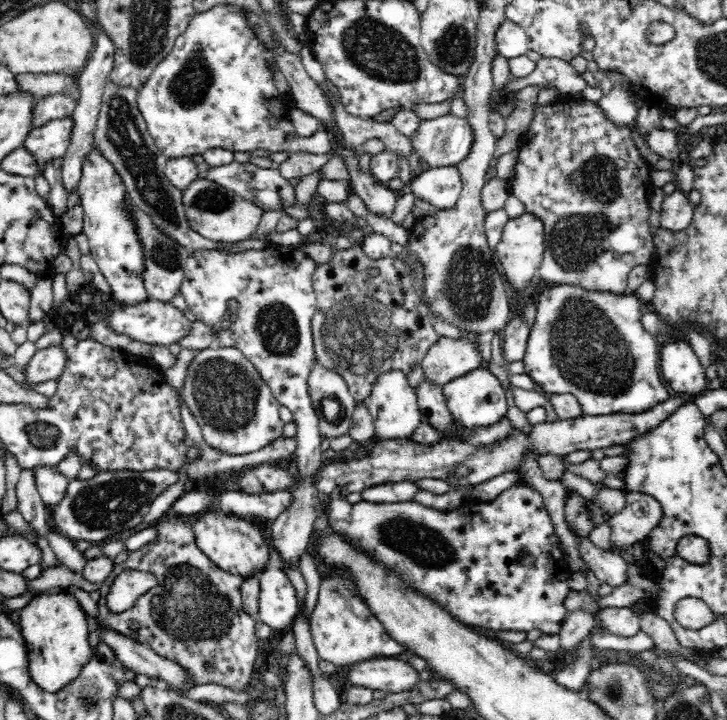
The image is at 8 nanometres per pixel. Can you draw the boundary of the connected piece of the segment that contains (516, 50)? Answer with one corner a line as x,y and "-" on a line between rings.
504,19
504,22
499,24
495,38
495,50
507,59
526,55
528,52
529,39
526,32
511,20

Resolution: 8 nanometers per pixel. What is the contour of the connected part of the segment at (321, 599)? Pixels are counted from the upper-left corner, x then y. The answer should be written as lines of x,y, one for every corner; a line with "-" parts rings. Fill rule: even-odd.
326,571
319,586
318,600
309,618
310,632
319,657
332,662
338,669
355,662
380,657
397,657
405,650
384,628
384,625
366,606
353,580
342,572

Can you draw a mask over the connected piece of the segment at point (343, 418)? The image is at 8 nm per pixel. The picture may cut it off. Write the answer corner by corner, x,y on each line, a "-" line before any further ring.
313,362
308,378
308,390
318,415
322,436
336,438
349,432
356,400
350,394
348,384
336,372

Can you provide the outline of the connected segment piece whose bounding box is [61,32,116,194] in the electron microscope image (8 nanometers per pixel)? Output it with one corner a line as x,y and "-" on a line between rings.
102,33
98,36
95,45
93,46
93,52
88,59
87,65
82,74
78,76
77,84
79,85
79,98
77,100
76,108
72,112
72,122
74,128
72,128
72,134
70,134
70,146
66,150
66,155
62,158
61,177
64,188
68,194
72,194
76,188
78,188
79,180
82,176
82,161
86,153
91,151
96,121
98,113
101,109
102,93
106,79
109,77
110,71
114,66
114,55
116,49
110,37
106,33

